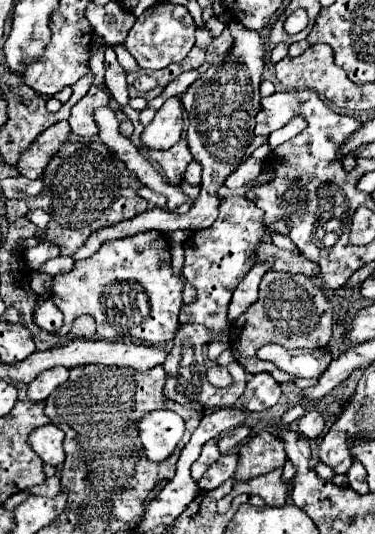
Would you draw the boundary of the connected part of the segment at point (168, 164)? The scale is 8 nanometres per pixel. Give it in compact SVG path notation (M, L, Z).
M183 111L183 120L185 130L176 145L172 145L172 147L166 149L166 151L148 149L148 157L160 163L160 167L164 169L164 175L168 177L168 183L170 183L170 185L180 185L180 181L182 181L182 177L184 177L184 167L192 161L192 153L190 153L190 149L188 149L186 140L186 128L189 125L189 116L186 111Z

